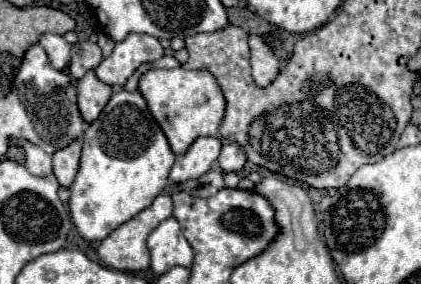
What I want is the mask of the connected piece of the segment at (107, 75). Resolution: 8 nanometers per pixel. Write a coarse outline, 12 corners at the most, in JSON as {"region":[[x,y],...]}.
{"region":[[130,34],[94,70],[124,86],[144,62],[164,56],[154,36]]}

